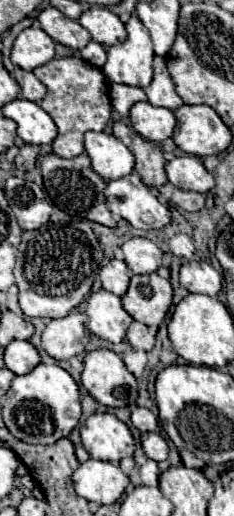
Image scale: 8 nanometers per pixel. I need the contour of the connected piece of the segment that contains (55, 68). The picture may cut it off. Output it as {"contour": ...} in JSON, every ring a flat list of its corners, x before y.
{"contour":[[76,57,52,59,50,63,36,67,34,75,46,85,48,93,40,101,40,107,54,119,58,127,58,137,52,143,52,151,60,157,76,157,84,151,84,133,86,131,104,131,110,121,110,97,108,97,108,81,104,73]]}

